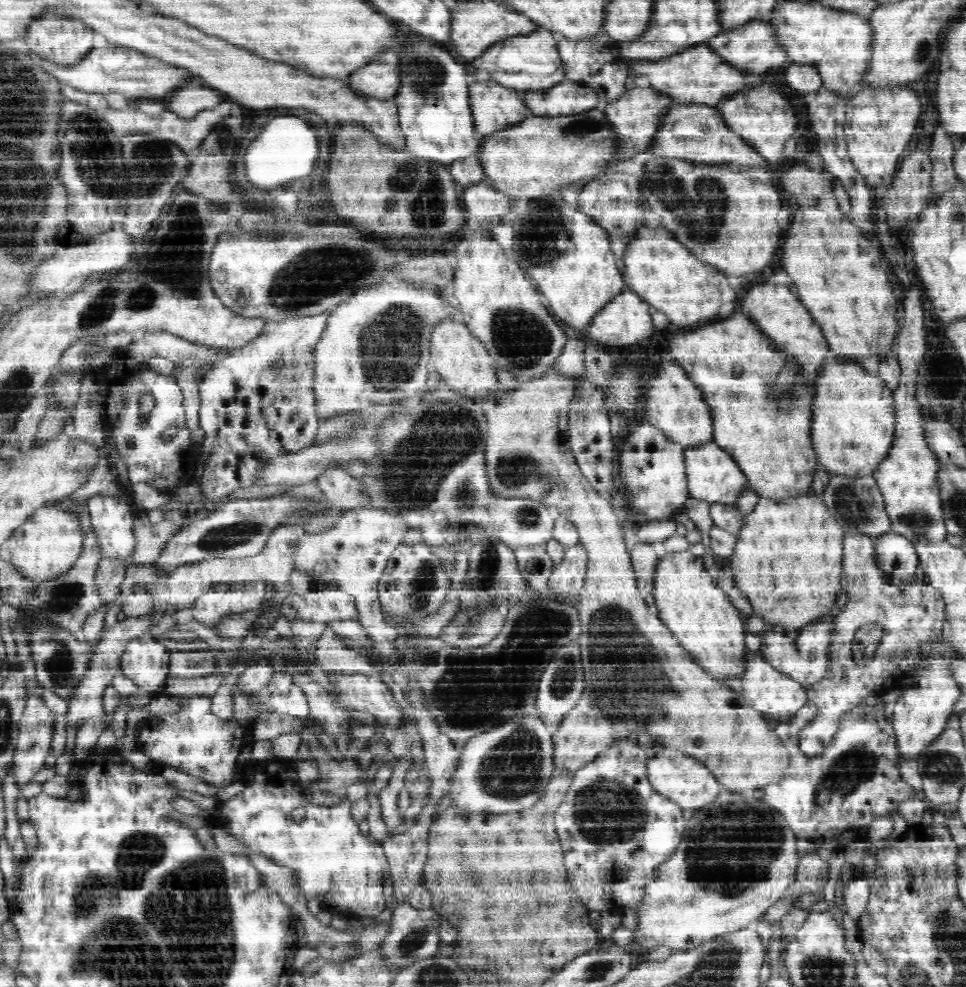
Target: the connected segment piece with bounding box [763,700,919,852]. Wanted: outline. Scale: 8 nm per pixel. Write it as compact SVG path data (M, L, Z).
M882 701L876 706L867 706L863 702L856 708L846 711L841 718L836 735L826 746L820 756L806 755L799 748L799 734L810 723L810 718L804 720L804 710L788 722L775 722L775 734L782 740L783 746L789 752L786 776L778 783L772 783L763 788L763 801L780 810L788 822L788 826L798 839L810 841L822 840L816 844L826 844L834 851L845 850L850 846L866 846L865 832L870 822L876 817L890 815L897 810L902 802L913 800L919 796L914 787L907 784L901 776L898 762L900 753L897 750L897 739L894 731L894 710L899 707L890 701Z

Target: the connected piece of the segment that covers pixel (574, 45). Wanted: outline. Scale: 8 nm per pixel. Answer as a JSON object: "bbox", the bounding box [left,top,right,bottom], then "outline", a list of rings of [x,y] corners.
{"bbox":[557,32,628,105],"outline":[[[604,32],[597,36],[598,38],[588,41],[570,41],[562,38],[557,44],[562,44],[558,46],[558,53],[562,59],[562,66],[565,67],[565,80],[583,83],[594,89],[603,105],[618,100],[618,97],[625,93],[624,84],[628,78],[628,67],[626,59],[620,53],[621,42]]]}

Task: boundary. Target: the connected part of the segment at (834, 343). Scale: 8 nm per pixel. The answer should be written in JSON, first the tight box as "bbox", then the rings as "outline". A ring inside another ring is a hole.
{"bbox":[782,208,898,360],"outline":[[[802,208],[796,212],[784,242],[782,264],[794,286],[798,286],[799,299],[810,311],[814,321],[822,327],[828,348],[846,360],[862,360],[864,356],[890,354],[896,347],[898,332],[898,296],[890,285],[888,272],[882,268],[882,254],[846,220],[838,210],[832,214]],[[834,226],[834,234],[820,234],[824,228]]]}

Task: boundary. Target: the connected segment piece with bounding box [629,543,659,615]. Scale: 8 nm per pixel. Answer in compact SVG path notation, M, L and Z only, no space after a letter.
M638 543L629 555L641 597L646 601L648 611L651 614L658 615L653 597L654 574L656 574L656 566L658 566L659 560L658 554L652 548L652 543Z

